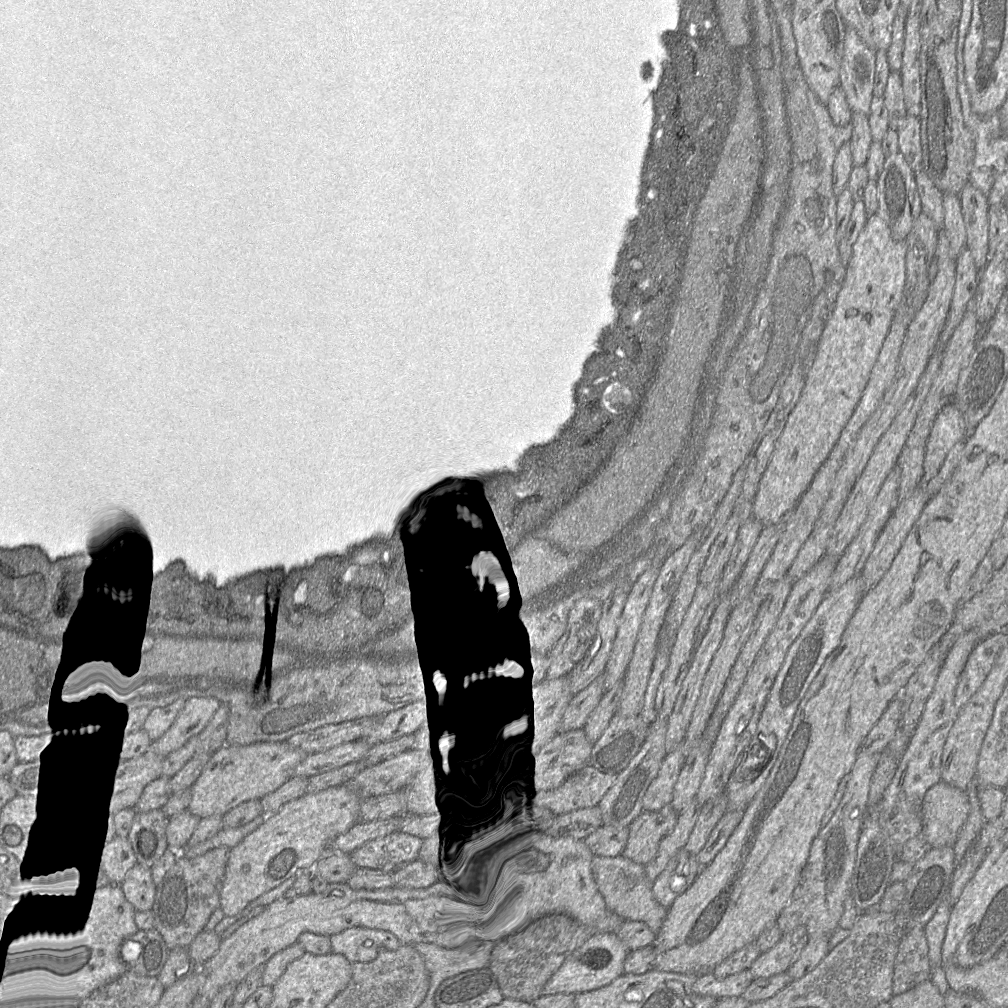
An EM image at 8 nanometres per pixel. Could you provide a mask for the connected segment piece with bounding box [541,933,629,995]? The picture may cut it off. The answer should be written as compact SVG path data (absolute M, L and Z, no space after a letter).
M598 933L569 955L563 964L549 978L541 995L573 993L579 994L600 989L624 973L625 958L629 949L614 934Z

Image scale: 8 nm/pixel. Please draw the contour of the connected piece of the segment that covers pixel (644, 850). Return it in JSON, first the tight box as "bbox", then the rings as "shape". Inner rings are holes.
{"bbox":[620,806,677,865],"shape":[[[666,806],[654,812],[642,812],[629,826],[626,845],[620,855],[647,865],[656,855],[661,842],[676,824],[677,813]]]}

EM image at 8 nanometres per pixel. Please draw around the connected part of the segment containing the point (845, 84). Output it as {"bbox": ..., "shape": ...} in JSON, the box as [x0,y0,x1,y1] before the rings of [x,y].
{"bbox":[840,27,876,115],"shape":[[[846,27],[840,65],[840,87],[852,111],[869,115],[873,98],[876,51]]]}

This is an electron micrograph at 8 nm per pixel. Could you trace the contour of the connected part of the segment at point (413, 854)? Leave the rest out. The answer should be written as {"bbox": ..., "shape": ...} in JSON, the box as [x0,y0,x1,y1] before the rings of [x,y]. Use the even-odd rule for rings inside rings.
{"bbox":[350,832,424,872],"shape":[[[402,832],[376,838],[350,854],[357,868],[372,868],[394,872],[418,859],[424,840]]]}

